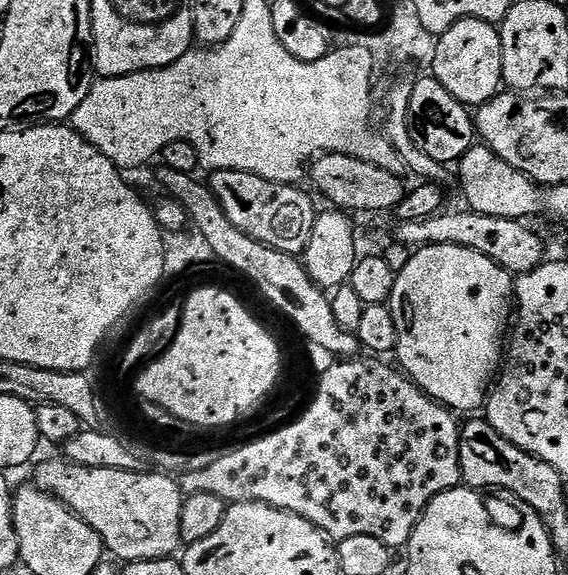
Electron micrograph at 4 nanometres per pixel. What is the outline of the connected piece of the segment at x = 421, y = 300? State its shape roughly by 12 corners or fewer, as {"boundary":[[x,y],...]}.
{"boundary":[[424,245],[395,275],[394,356],[427,396],[482,410],[512,274]]}

